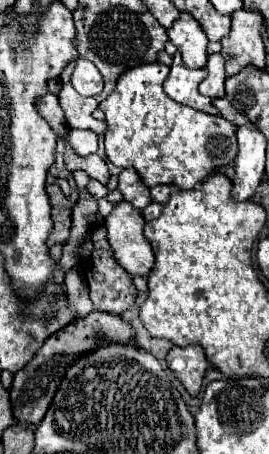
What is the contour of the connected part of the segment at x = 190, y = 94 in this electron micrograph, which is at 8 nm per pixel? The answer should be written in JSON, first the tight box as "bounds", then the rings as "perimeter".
{"bounds":[164,54,218,114],"perimeter":[[[178,54],[174,56],[174,64],[170,66],[170,74],[164,82],[166,94],[194,110],[206,112],[206,114],[218,114],[218,110],[212,106],[212,100],[208,96],[202,96],[198,92],[198,84],[206,78],[206,68],[202,70],[190,70],[182,64]]]}

